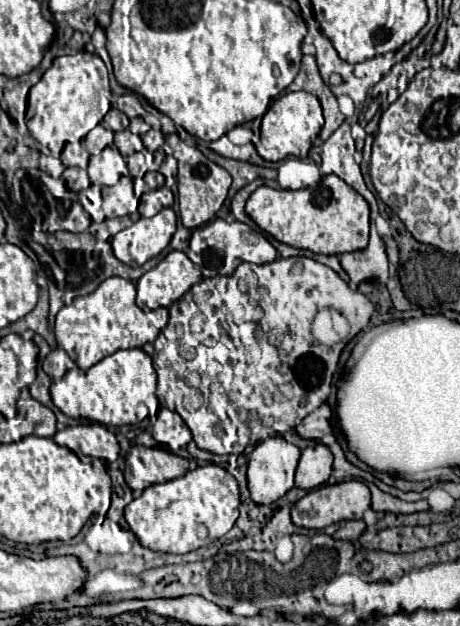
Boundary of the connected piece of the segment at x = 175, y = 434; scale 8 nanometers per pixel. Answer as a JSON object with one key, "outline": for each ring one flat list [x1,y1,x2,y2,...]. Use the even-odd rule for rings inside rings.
{"outline":[[161,409,157,415,157,421,153,425,153,439,159,445,167,447,169,451,177,453,177,451,185,449,187,443,191,441,191,431,179,413]]}

